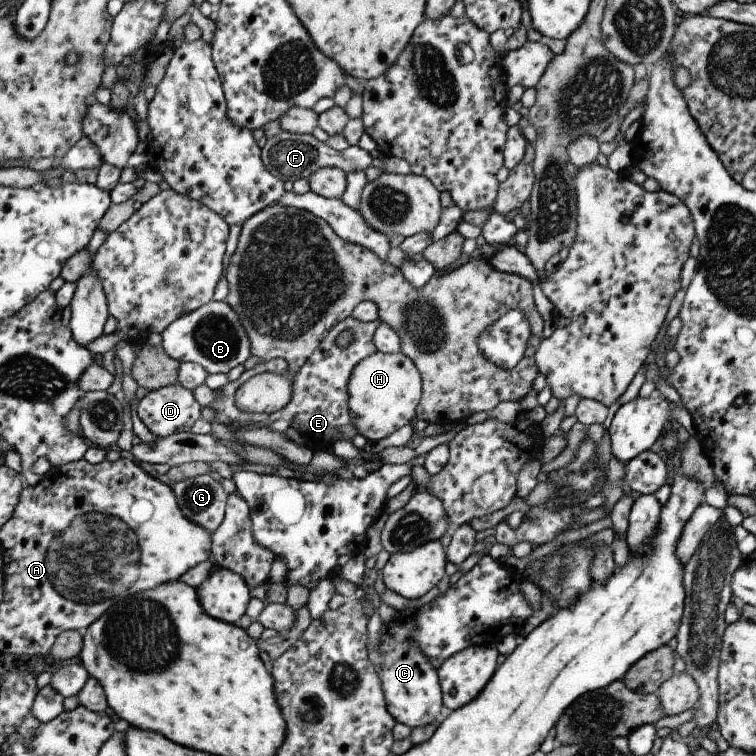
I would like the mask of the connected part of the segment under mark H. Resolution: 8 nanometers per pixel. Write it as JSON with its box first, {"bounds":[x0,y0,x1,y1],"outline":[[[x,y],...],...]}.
{"bounds":[347,351,421,442],"outline":[[[376,351],[361,360],[352,369],[347,386],[349,413],[358,434],[368,441],[378,442],[398,428],[413,424],[421,388],[421,374],[412,360],[402,352]]]}

